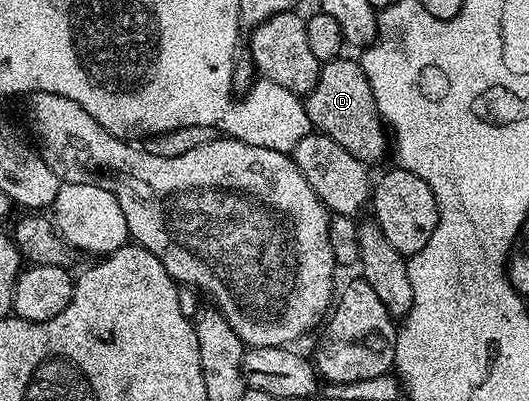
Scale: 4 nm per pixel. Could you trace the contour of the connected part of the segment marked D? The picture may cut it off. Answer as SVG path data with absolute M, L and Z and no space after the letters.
M339 56L331 62L321 63L316 84L304 98L308 120L311 127L336 140L344 152L352 152L356 160L375 164L385 154L387 157L388 131L376 108L372 88L368 84L368 76L364 76L361 61L354 59L353 62L346 57Z

